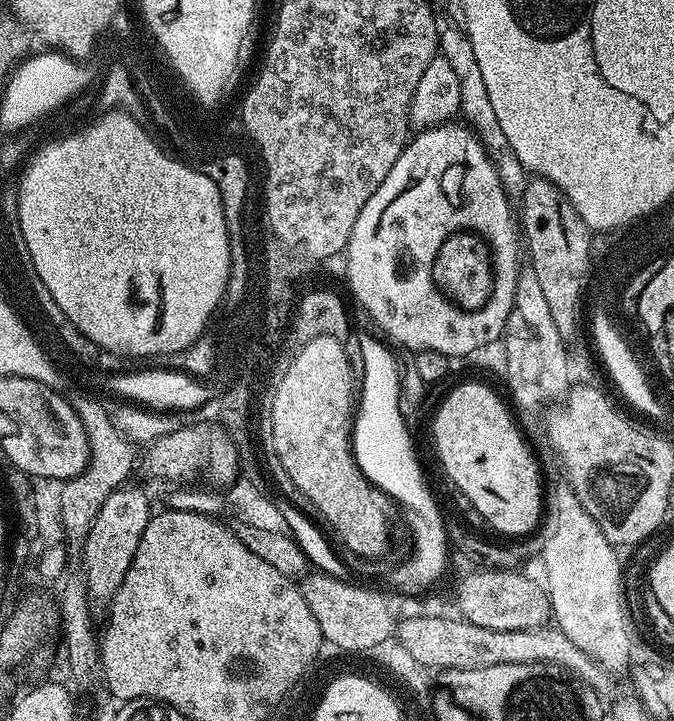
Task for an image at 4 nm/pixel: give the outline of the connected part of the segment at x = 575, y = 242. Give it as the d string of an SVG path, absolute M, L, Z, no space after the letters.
M536 174L525 183L524 216L522 212L522 234L526 239L526 256L536 273L538 286L546 297L546 306L561 330L569 330L576 324L576 311L580 308L590 284L592 270L592 231L580 217L570 198L553 180Z

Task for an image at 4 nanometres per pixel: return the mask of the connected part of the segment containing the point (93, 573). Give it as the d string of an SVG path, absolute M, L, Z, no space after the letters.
M132 482L116 488L102 502L98 514L92 519L84 540L84 576L89 593L105 592L111 594L122 582L134 554L138 550L138 542L142 542L142 534L149 520L154 515L154 507L148 501L148 496L140 488L135 488Z

